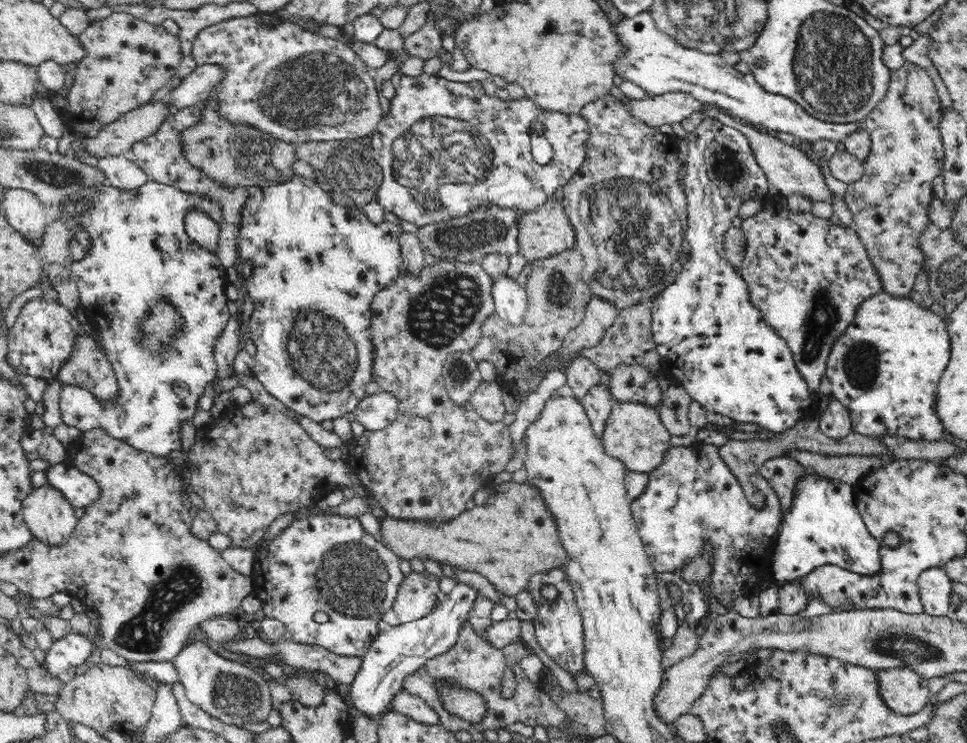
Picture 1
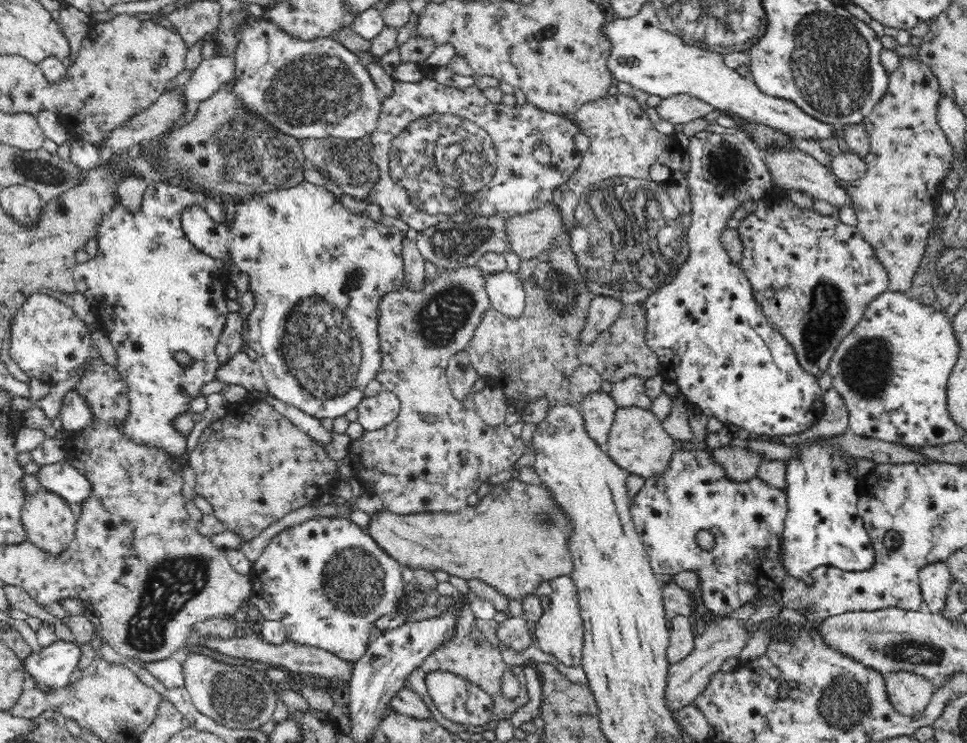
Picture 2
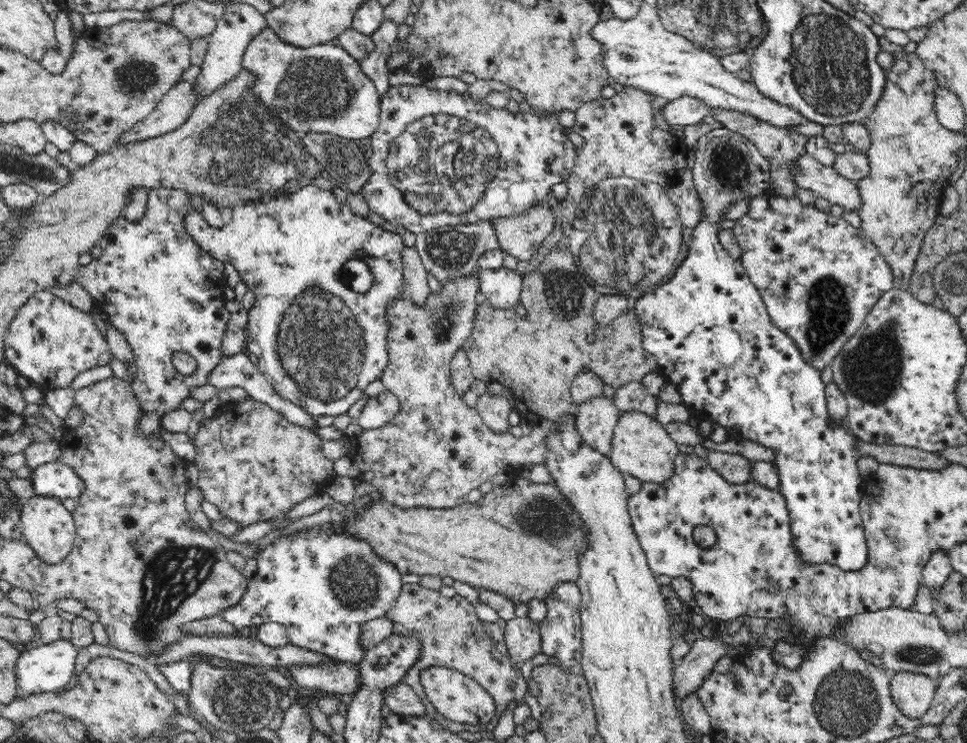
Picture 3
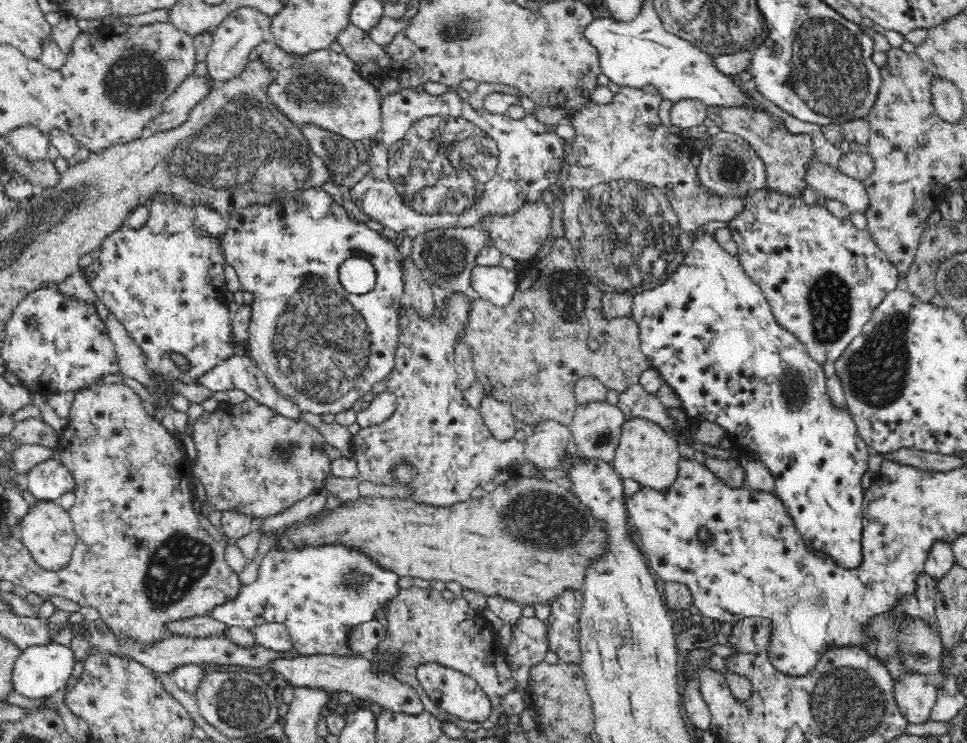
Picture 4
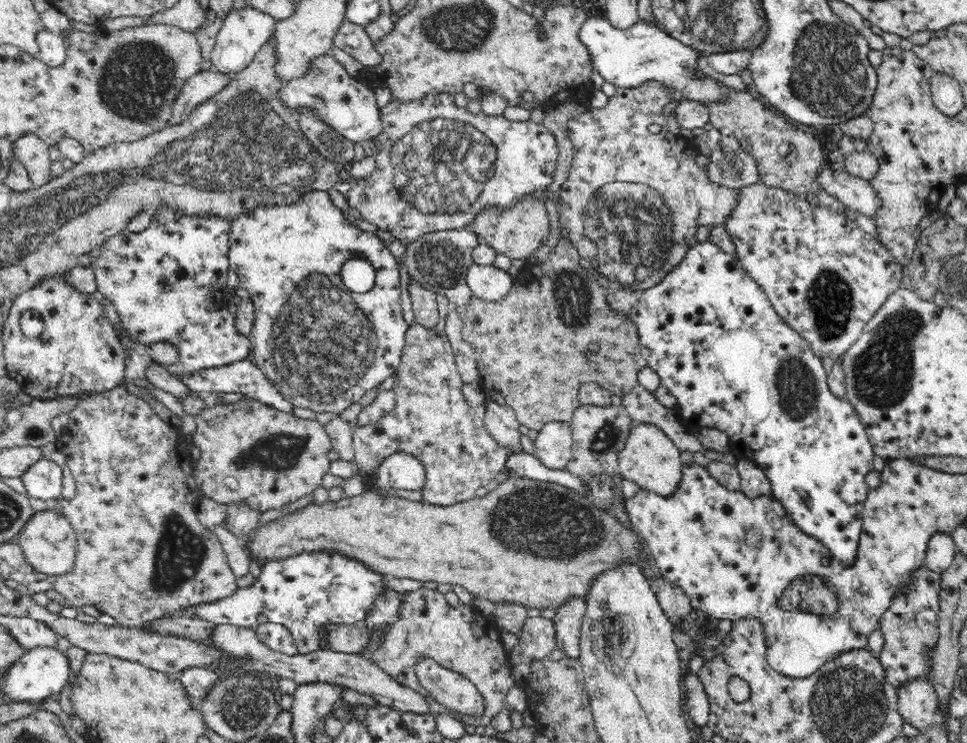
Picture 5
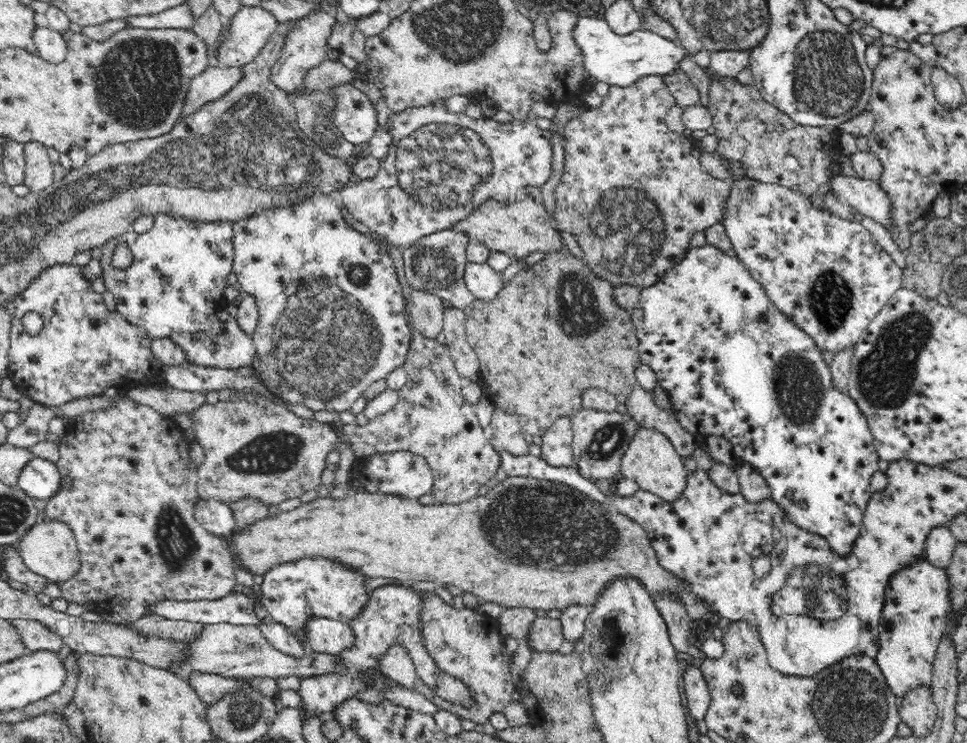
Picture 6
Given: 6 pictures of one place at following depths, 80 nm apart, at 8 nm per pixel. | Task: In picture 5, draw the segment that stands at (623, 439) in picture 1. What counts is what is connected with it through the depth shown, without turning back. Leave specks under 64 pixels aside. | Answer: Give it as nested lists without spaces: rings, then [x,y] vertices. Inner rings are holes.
[[[634,423],[626,446],[618,456],[619,473],[622,478],[634,481],[641,489],[654,491],[663,497],[674,494],[682,478],[681,451],[662,430],[651,424]]]

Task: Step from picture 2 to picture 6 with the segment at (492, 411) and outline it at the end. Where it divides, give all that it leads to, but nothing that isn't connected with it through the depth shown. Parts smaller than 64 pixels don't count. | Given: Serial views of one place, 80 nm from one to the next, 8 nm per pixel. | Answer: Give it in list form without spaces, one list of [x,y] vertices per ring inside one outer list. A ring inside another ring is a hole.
[[[495,408],[488,431],[491,431],[496,444],[511,456],[524,458],[530,455],[530,445],[516,415]]]

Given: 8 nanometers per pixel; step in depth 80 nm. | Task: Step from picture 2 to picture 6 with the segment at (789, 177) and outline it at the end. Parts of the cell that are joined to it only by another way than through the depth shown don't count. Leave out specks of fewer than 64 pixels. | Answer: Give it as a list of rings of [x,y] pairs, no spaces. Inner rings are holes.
[[[836,176],[829,182],[833,193],[850,204],[863,217],[871,218],[886,228],[893,227],[894,207],[890,196],[874,180]]]

